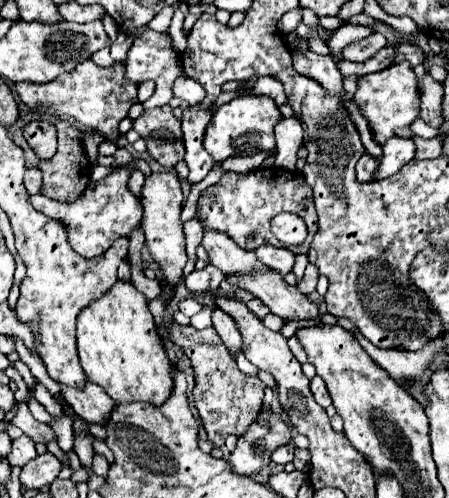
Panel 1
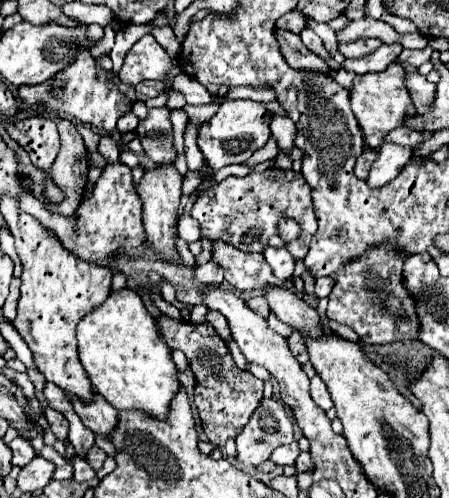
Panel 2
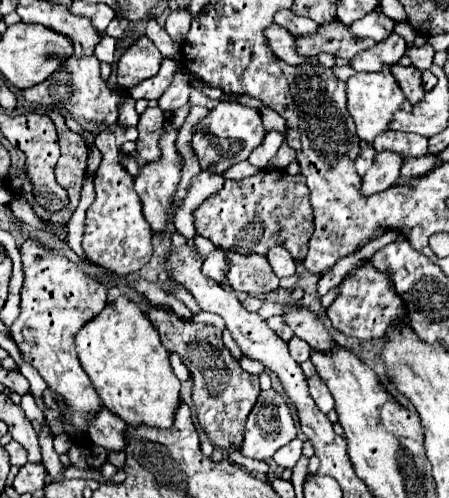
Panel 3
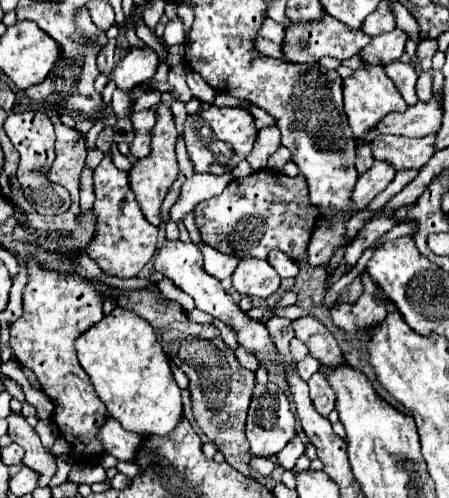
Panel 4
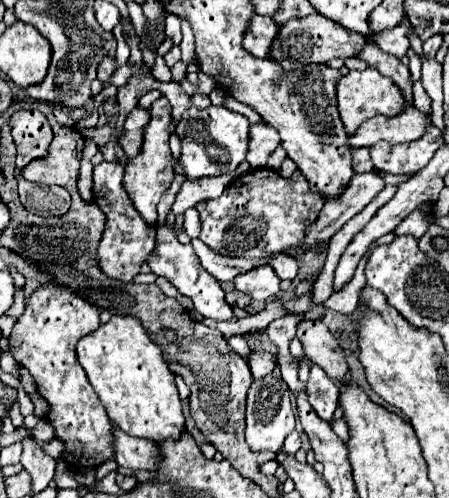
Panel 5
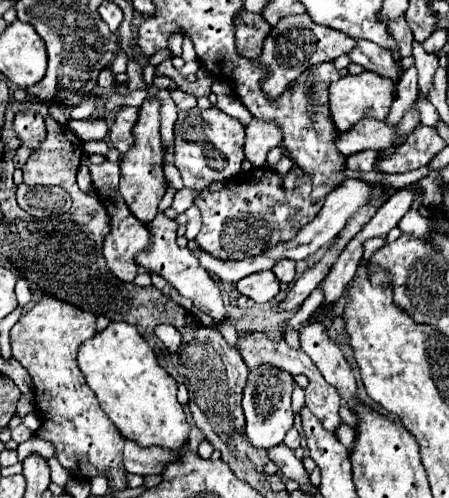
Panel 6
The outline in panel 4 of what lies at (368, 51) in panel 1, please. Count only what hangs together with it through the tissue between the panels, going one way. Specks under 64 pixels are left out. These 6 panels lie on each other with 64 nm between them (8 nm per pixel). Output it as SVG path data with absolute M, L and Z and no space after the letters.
M322 16L320 20L312 20L312 22L298 22L298 24L290 24L286 26L286 36L284 36L284 56L286 62L290 64L306 64L310 62L310 56L318 62L324 56L332 56L338 60L346 60L352 58L356 54L360 54L360 50L370 42L370 38L362 32L362 30L352 30L344 24L340 24L336 18L332 16Z

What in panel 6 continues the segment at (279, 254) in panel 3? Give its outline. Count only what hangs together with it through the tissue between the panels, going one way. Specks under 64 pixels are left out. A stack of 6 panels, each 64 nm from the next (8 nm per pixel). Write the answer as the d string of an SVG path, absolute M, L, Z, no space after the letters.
M280 260L274 268L272 268L272 272L276 274L276 278L280 280L280 282L286 282L286 284L290 284L292 280L294 280L294 266L296 266L296 262L294 260Z

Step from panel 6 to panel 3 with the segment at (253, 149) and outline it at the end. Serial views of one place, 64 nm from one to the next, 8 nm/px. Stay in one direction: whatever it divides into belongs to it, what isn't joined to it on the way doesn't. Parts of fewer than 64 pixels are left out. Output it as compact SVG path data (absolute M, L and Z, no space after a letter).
M270 130L270 132L266 132L266 136L264 136L264 140L262 140L262 144L258 146L258 148L254 148L254 152L252 152L252 166L258 166L258 168L266 168L266 164L268 164L268 160L278 152L278 148L280 148L280 144L284 142L284 136L280 134L280 132L276 132L276 130Z

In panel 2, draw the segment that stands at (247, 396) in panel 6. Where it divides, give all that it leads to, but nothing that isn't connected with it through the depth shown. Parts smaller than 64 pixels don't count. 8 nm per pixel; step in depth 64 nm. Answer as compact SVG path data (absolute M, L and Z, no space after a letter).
M262 398L250 422L236 438L238 462L244 466L260 468L272 454L274 448L290 444L294 440L292 420L286 414L282 402L274 398Z

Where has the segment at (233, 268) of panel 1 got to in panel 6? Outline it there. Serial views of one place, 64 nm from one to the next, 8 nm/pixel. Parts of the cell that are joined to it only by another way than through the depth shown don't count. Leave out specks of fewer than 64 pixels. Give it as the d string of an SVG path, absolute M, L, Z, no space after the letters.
M258 272L258 274L246 276L244 280L236 282L236 288L240 294L252 298L258 304L264 304L278 296L278 292L280 292L278 284L280 282L276 280L276 276L272 272Z

